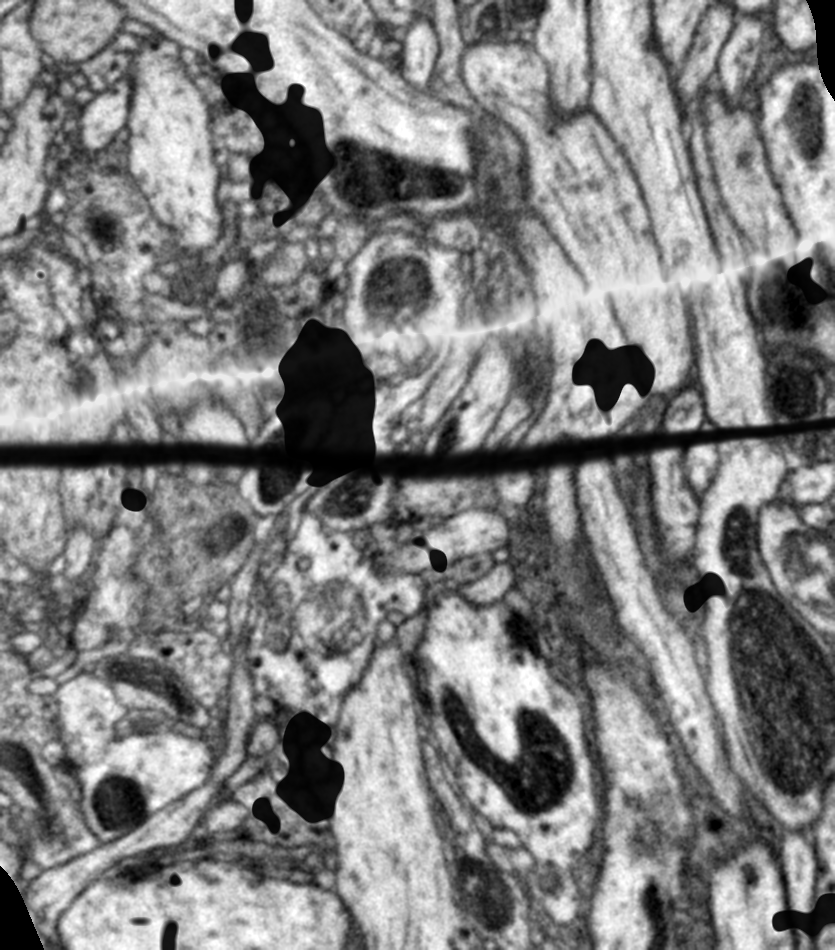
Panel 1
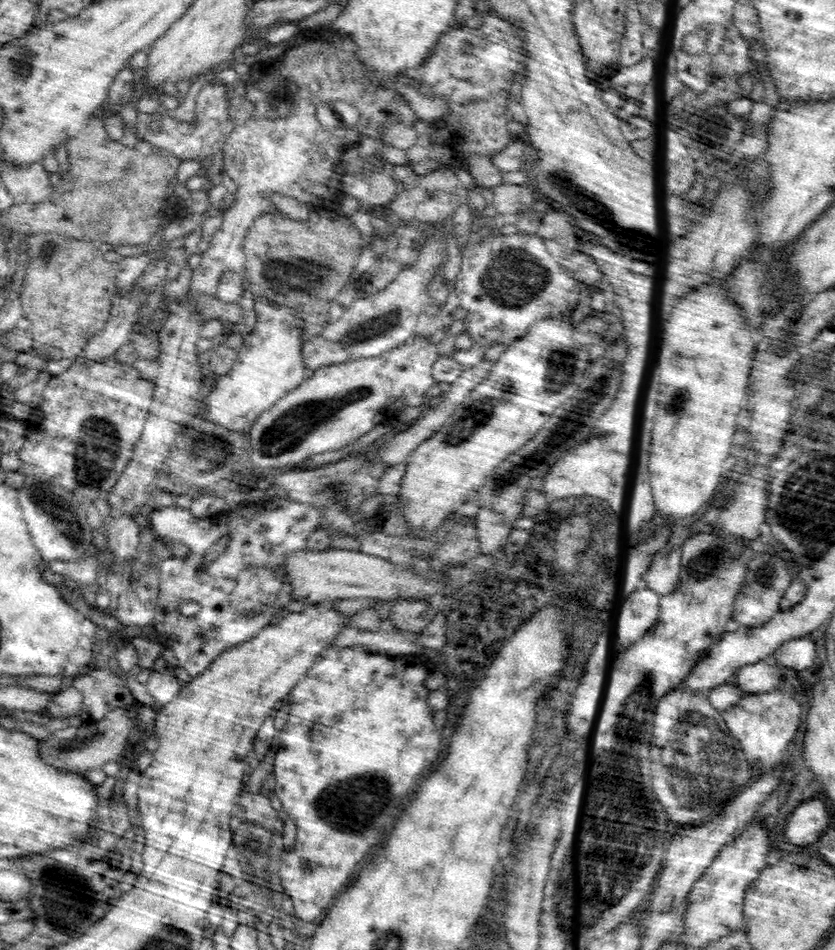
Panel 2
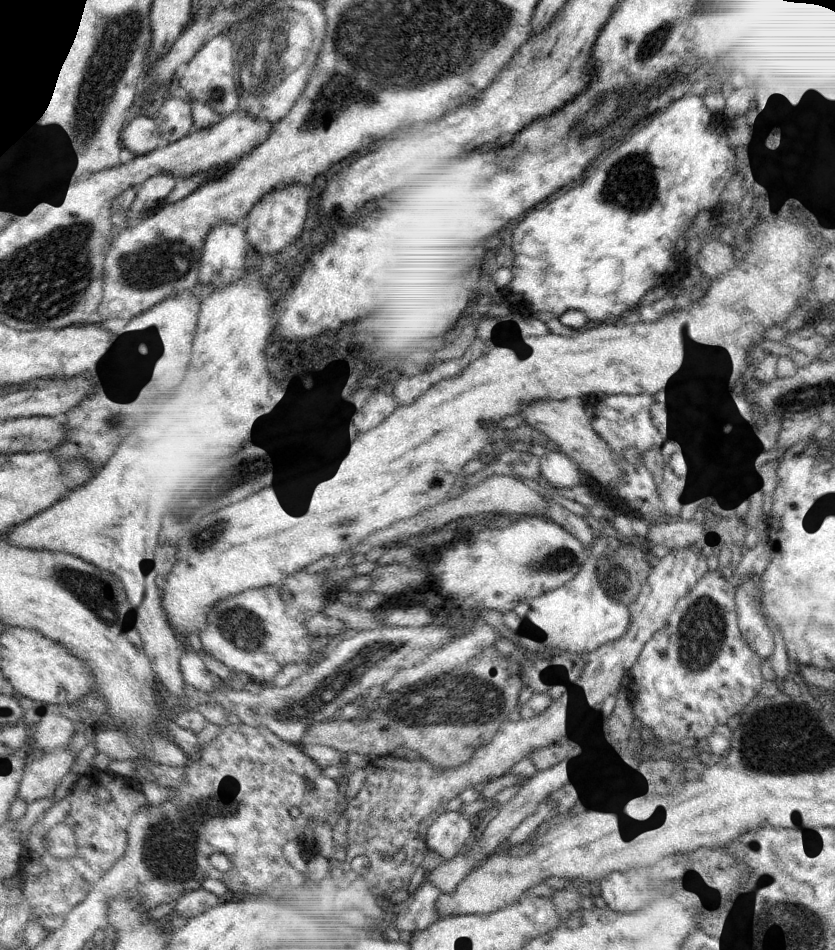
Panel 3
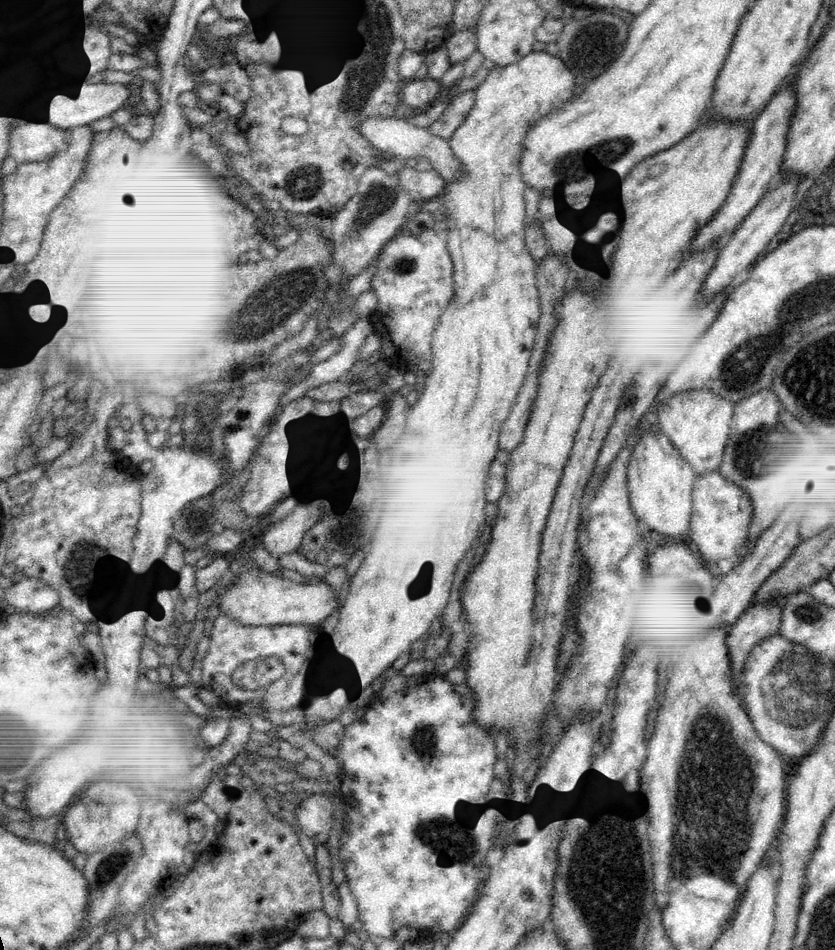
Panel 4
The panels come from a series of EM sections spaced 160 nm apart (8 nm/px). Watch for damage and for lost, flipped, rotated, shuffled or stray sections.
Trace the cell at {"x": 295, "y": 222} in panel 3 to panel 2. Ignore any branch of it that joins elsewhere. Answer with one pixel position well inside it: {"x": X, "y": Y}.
{"x": 641, "y": 612}

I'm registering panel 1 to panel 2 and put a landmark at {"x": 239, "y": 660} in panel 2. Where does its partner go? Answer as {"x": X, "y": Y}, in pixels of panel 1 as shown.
{"x": 358, "y": 689}

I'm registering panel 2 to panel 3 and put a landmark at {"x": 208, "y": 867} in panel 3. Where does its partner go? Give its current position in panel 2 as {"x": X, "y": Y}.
{"x": 479, "y": 33}

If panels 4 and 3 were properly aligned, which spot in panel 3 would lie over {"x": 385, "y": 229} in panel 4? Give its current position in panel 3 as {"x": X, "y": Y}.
{"x": 267, "y": 693}

